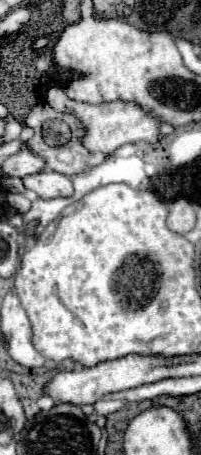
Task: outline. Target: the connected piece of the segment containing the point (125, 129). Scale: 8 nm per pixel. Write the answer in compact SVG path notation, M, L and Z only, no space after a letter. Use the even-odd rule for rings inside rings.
M49 87L47 93L45 93L45 101L55 111L73 113L73 115L77 115L85 123L87 137L83 139L83 145L91 153L111 155L115 149L119 149L125 143L137 143L137 141L155 143L159 139L161 119L155 113L149 113L149 111L141 109L141 105L133 105L131 101L111 101L111 103L101 103L101 105L87 105L87 103L71 101L61 87Z

